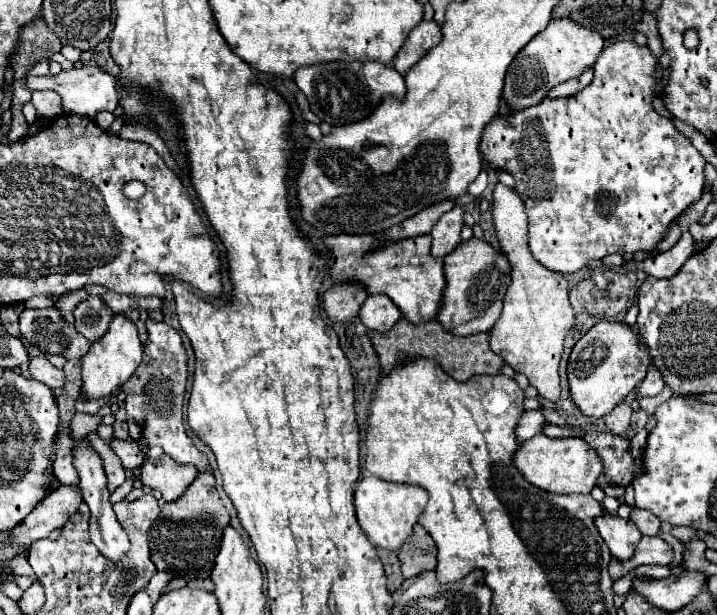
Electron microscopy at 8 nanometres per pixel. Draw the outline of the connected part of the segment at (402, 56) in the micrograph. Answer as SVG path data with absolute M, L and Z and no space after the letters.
M422 20L406 38L404 46L398 52L398 58L394 60L394 68L400 74L406 74L416 62L420 62L424 58L426 52L430 52L434 46L438 46L442 40L442 32L440 26L432 20L426 22Z

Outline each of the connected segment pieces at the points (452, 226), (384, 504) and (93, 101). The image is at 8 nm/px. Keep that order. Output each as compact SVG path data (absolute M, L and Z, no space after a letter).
M454 206L450 212L446 212L436 226L432 228L430 236L432 236L432 252L438 258L444 258L446 254L450 254L458 242L460 242L460 230L464 226L464 206Z
M364 476L358 482L356 492L354 492L356 518L358 518L360 528L364 530L366 538L376 548L384 548L384 550L392 550L392 552L398 552L402 548L402 544L406 544L426 502L428 502L428 494L420 486L392 484L392 482L380 480L376 476Z
M49 60L38 62L34 70L30 70L28 76L28 86L30 90L58 90L62 96L64 112L66 114L78 114L80 118L94 118L98 112L108 110L114 112L118 100L120 100L120 86L114 76L108 72L100 70L98 66L74 66L72 70L62 70L58 76L53 76L49 72Z

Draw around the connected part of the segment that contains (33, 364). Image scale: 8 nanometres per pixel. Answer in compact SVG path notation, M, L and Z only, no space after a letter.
M46 356L30 358L28 370L30 370L34 380L50 386L52 390L56 390L56 388L60 388L64 384L64 372L60 368L56 368Z

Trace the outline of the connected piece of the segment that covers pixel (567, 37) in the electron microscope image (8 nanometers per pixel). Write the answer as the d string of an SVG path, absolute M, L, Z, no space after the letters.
M552 18L546 30L536 34L514 58L506 72L504 98L512 110L524 110L546 98L548 90L570 78L578 78L586 68L594 66L604 48L604 38L570 18Z

